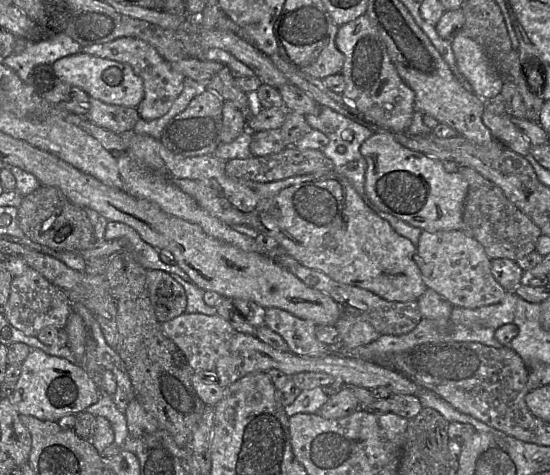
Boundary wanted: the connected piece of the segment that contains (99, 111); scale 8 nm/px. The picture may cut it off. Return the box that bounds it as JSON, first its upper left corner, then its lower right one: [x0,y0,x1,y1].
[86,98,140,135]

